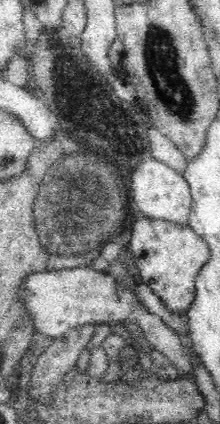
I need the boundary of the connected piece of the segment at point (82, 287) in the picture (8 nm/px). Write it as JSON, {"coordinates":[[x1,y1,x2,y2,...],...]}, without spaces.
{"coordinates":[[90,266,42,271,22,278,19,288,17,298,32,319,34,333,54,340,66,336,76,327,92,322,122,322,131,318,143,330,149,344,174,363,186,378,191,378,196,369,204,367,193,347,185,346,180,335,167,326,162,318,150,313,140,304,132,289,126,290,116,284,109,273,92,269]]}

